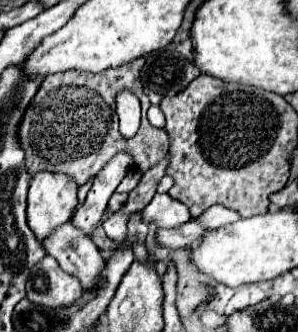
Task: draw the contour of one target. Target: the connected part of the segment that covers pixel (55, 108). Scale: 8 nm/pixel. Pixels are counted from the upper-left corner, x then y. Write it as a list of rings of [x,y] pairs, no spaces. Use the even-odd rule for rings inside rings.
[[[137,58],[135,62],[97,74],[87,74],[81,70],[49,74],[43,80],[35,98],[31,100],[25,118],[19,126],[19,140],[27,154],[29,172],[63,172],[73,176],[75,182],[81,186],[121,150],[129,152],[135,160],[135,168],[143,172],[149,170],[155,162],[161,162],[169,150],[169,136],[165,130],[153,128],[147,120],[149,98],[143,94],[143,86],[139,82],[143,62],[143,58]],[[123,88],[133,90],[143,106],[141,126],[133,138],[123,138],[119,132],[115,94]]]

